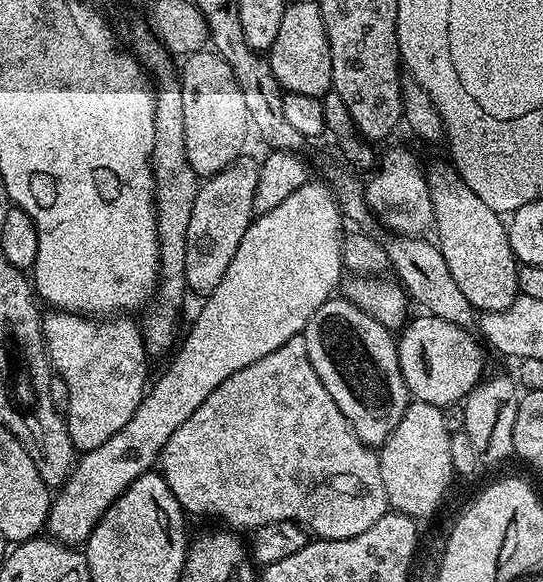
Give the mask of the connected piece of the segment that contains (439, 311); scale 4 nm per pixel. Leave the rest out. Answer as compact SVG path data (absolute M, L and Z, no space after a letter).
M392 234L390 238L391 240L386 240L385 246L391 271L408 296L414 302L416 299L428 315L453 321L453 325L458 327L474 328L477 312L469 305L469 301L465 301L465 293L461 293L457 281L453 281L453 273L449 273L449 265L445 265L445 257L441 257L438 246L430 238L427 240L427 237Z

